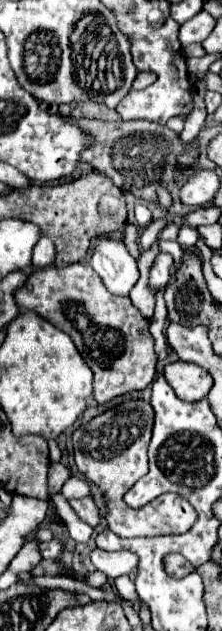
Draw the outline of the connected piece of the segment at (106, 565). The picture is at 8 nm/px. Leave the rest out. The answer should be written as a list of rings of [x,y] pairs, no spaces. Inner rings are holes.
[[[93,549],[91,563],[111,579],[117,579],[119,575],[129,575],[137,569],[137,557],[131,551]]]

